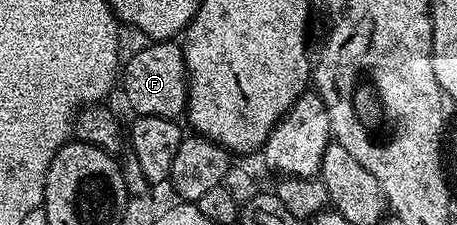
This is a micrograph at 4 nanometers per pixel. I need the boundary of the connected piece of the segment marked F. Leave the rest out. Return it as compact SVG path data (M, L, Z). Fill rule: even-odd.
M151 41L140 51L135 51L131 56L126 56L121 67L121 91L127 98L129 106L135 110L136 116L148 115L149 117L165 117L178 120L187 110L187 66L183 56L183 48L175 41Z

